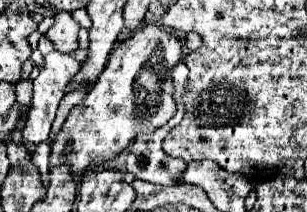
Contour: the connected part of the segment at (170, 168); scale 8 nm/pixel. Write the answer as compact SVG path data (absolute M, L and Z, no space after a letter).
M177 64L175 68L173 68L173 82L175 82L175 102L177 102L177 112L175 112L175 116L163 126L163 128L159 128L157 132L153 132L153 134L145 134L145 136L139 136L139 140L135 140L135 144L131 144L131 148L129 148L129 154L127 154L127 172L131 172L135 178L139 178L139 180L147 180L147 182L153 182L153 184L163 184L163 186L173 186L175 182L177 182L177 178L179 178L179 172L185 168L185 162L183 160L175 160L175 158L171 158L171 156L167 156L165 152L163 152L163 148L161 148L161 142L163 142L163 138L169 134L169 130L173 128L173 126L177 126L179 122L181 122L181 118L183 118L183 88L185 88L185 82L187 82L187 66L185 64Z

